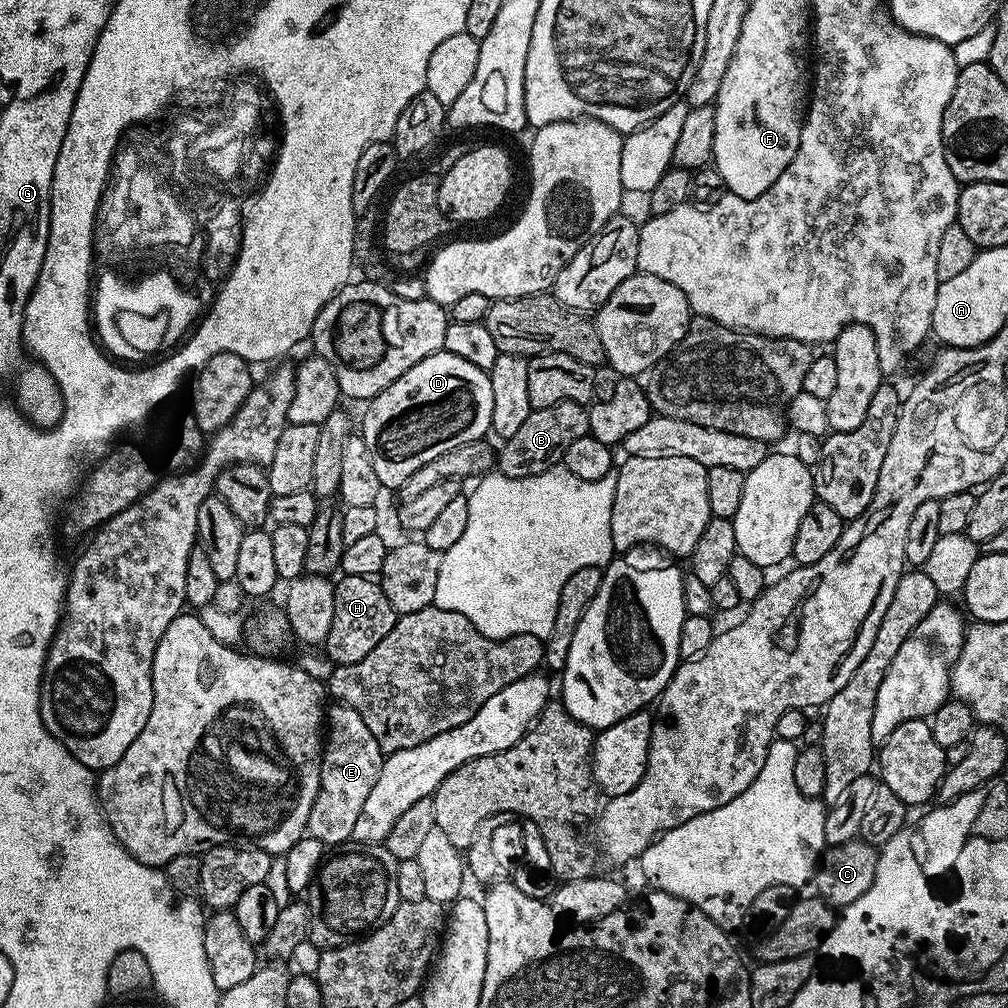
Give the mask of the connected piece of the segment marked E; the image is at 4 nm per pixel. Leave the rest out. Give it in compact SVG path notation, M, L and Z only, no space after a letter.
M333 703L326 712L324 755L320 758L320 789L314 798L314 806L310 806L306 835L325 846L340 844L343 840L351 841L358 814L362 814L362 806L374 782L378 782L384 758L385 753L380 751L378 742L374 742L374 734L370 734L366 722L362 722L362 714L345 704Z

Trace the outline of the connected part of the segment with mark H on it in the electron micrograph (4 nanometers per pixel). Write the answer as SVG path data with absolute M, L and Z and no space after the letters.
M341 575L334 584L334 623L330 626L330 634L324 640L323 651L328 651L328 656L332 659L333 665L357 664L390 634L390 630L396 625L398 613L390 606L386 594L381 590L379 583L371 576L345 576Z

